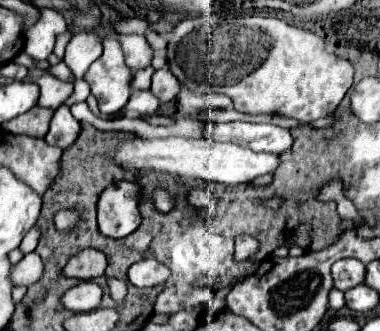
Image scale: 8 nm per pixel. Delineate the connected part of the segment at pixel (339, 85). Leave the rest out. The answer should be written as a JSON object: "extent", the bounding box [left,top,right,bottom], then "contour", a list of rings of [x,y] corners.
{"extent":[167,16,353,122],"contour":[[[197,16],[197,18],[187,18],[183,22],[179,22],[175,28],[173,28],[173,36],[167,44],[167,66],[169,66],[169,72],[179,80],[179,84],[191,88],[193,92],[219,92],[219,94],[225,94],[233,100],[233,106],[241,112],[249,112],[249,114],[273,114],[273,112],[279,112],[281,116],[287,116],[287,118],[295,118],[299,122],[315,122],[319,118],[325,118],[329,116],[337,104],[343,100],[345,92],[349,90],[349,86],[353,84],[353,66],[349,60],[343,60],[335,54],[329,54],[325,50],[325,44],[319,36],[315,36],[313,32],[309,30],[303,30],[303,28],[297,28],[297,26],[291,26],[279,18],[269,18],[269,16]]]}

